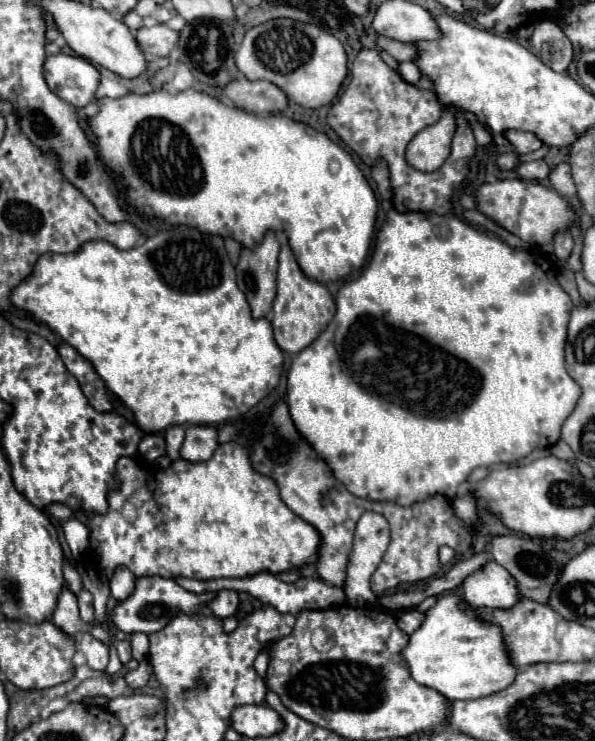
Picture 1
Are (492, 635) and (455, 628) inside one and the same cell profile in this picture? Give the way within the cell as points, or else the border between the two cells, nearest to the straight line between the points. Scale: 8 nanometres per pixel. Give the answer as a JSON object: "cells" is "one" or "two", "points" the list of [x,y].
{"cells":"one","points":[[473,632]]}

